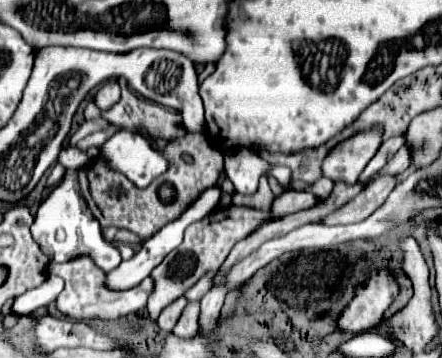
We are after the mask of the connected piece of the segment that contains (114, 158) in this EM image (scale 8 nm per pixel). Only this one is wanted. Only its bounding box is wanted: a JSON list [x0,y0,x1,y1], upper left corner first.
[100,131,172,189]

